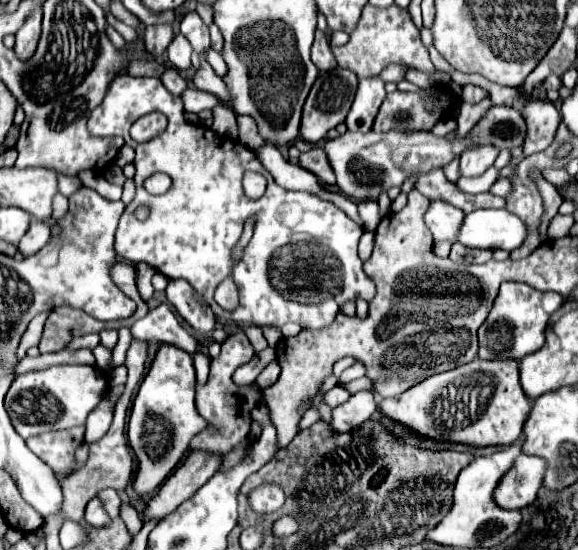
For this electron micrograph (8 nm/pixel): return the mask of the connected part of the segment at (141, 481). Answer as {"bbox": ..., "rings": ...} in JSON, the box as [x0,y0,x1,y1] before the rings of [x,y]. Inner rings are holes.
{"bbox":[129,343,209,499],"rings":[[[163,343],[139,387],[129,417],[129,443],[139,461],[133,487],[141,499],[147,499],[157,491],[187,453],[189,441],[209,427],[195,409],[195,383],[193,357],[175,345]]]}

